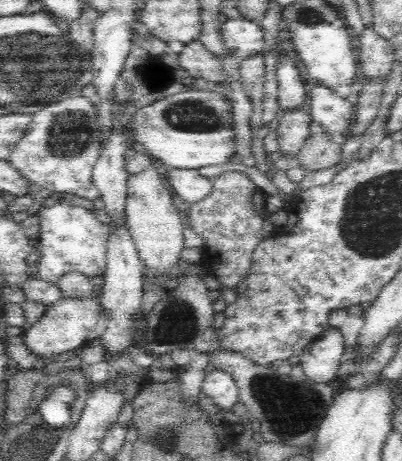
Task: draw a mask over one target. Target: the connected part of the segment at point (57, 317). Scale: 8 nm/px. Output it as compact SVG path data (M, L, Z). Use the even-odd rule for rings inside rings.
M99 288L84 300L62 297L58 302L48 306L44 316L35 319L33 326L23 336L24 344L37 359L48 361L57 359L57 356L81 347L86 338L94 332L96 324L102 320L106 324L108 314L104 314L99 302Z

